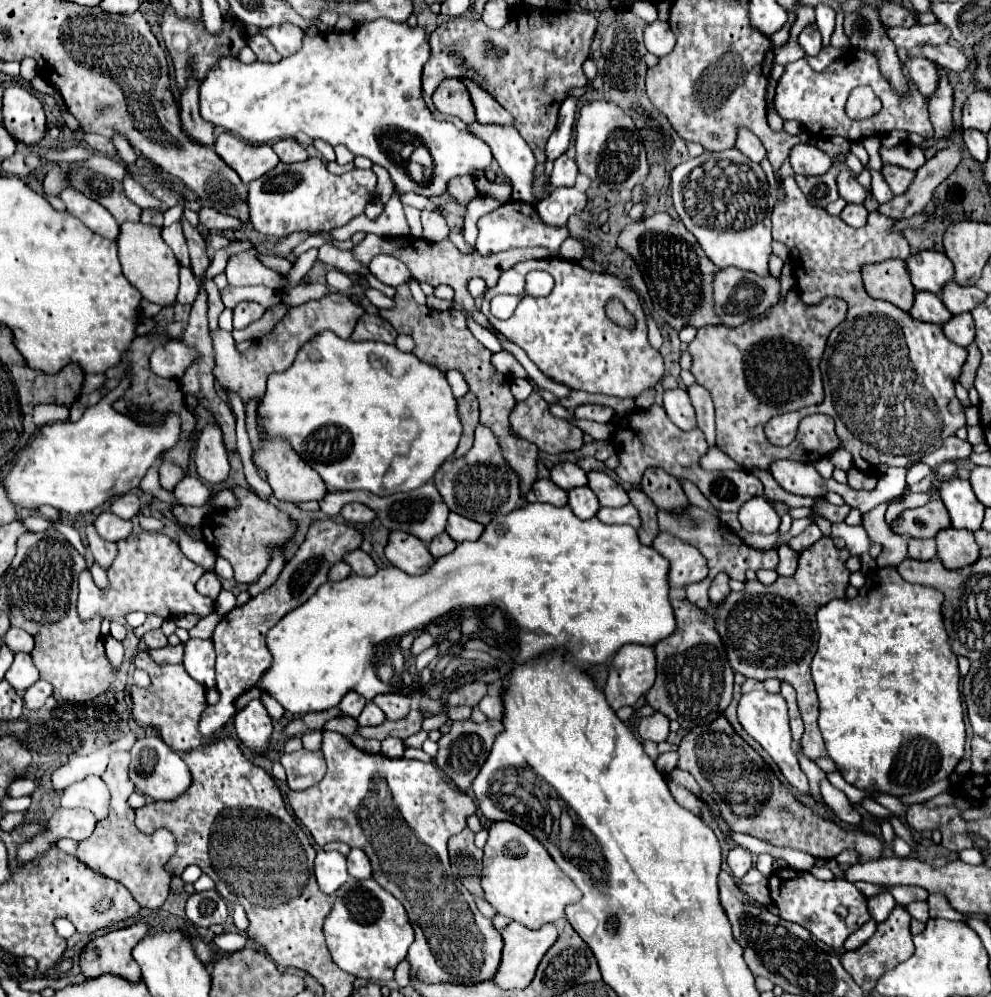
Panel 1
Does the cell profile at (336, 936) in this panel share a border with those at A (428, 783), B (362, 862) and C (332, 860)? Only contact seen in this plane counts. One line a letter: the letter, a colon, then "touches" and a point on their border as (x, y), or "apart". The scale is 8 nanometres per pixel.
A: touches (404, 910)
B: touches (358, 879)
C: touches (342, 885)

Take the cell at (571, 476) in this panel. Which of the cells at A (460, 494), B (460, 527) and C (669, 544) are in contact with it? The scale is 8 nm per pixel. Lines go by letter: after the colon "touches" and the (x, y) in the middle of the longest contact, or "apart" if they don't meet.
A: apart
B: apart
C: apart

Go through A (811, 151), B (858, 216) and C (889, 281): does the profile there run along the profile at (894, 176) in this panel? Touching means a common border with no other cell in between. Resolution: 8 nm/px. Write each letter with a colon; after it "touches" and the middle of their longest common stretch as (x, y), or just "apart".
A: apart
B: apart
C: apart

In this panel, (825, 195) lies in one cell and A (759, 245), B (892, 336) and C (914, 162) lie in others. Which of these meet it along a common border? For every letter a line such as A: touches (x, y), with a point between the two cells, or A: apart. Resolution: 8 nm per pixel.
A: apart
B: touches (806, 196)
C: apart

